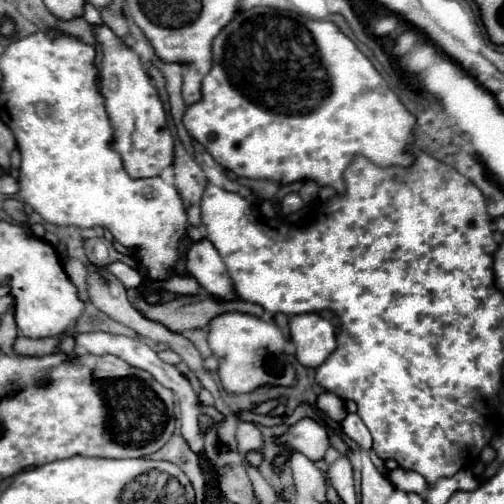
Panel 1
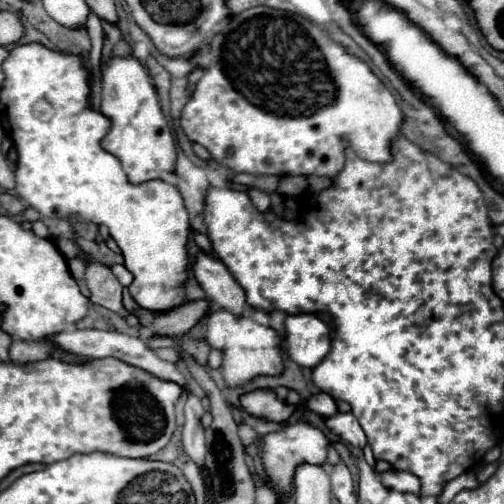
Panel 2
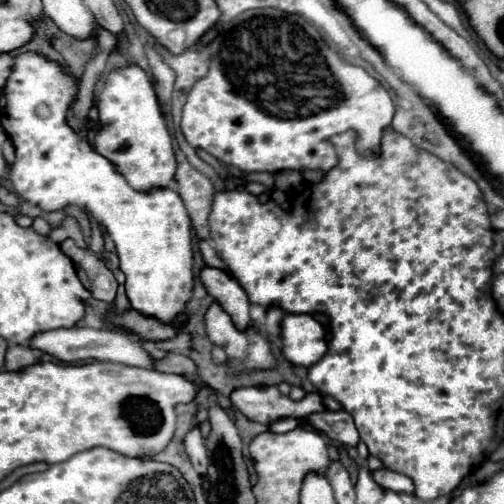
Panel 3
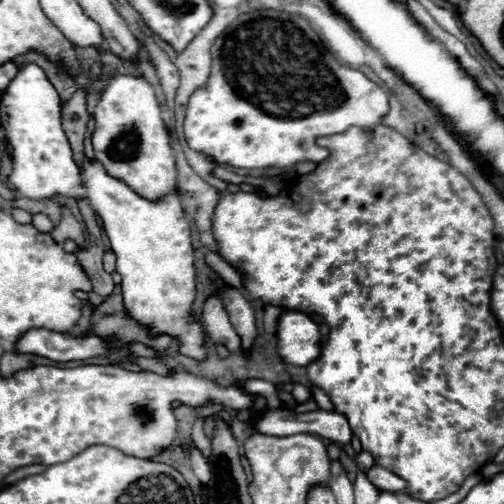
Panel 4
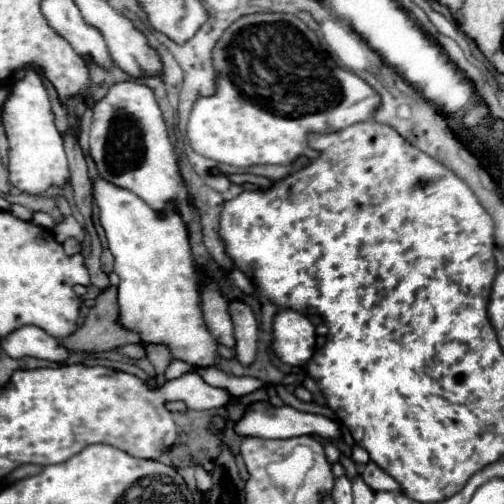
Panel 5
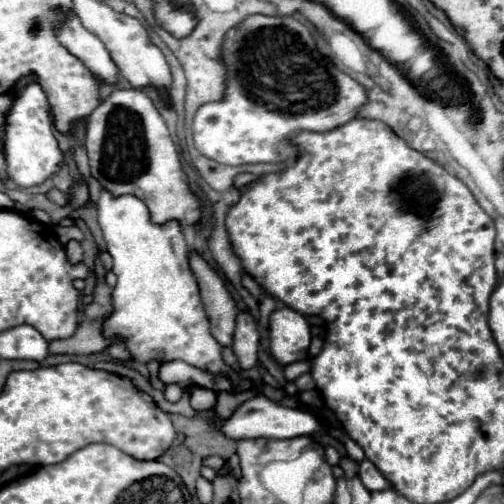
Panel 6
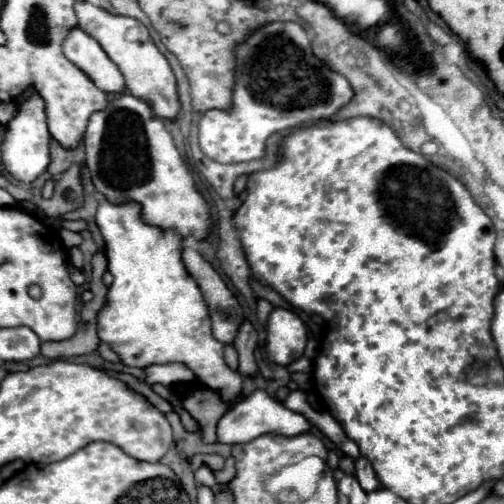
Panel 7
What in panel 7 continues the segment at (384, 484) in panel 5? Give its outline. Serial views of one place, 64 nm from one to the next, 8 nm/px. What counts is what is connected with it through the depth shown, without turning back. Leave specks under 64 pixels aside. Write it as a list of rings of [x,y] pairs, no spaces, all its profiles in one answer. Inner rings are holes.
[[[362,456],[356,458],[356,478],[358,478],[360,486],[364,488],[364,492],[376,490],[380,486],[380,482],[376,480],[376,474],[372,470],[372,464],[368,464],[368,460],[364,460]]]

